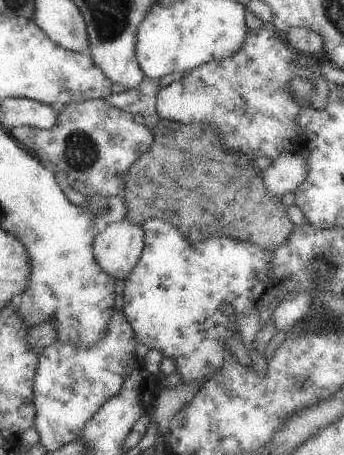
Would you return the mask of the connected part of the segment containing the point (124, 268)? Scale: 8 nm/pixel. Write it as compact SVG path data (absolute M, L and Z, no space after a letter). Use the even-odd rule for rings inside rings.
M126 218L98 231L92 244L101 270L111 277L125 280L138 263L145 248L144 230Z

